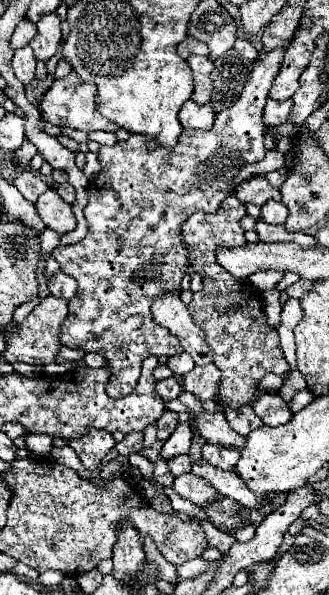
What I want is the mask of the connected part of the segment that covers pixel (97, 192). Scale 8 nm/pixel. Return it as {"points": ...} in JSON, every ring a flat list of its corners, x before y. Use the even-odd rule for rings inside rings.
{"points":[[286,49,270,51,266,57,254,63,250,81,246,83,240,99,234,103,234,107,222,109,216,115,216,123,210,131,182,129,178,145,172,149,160,147,160,143,152,143,152,139,144,139,144,135,130,135,128,141,118,141,114,147,102,145,98,151,102,171,90,183,88,205,84,207,84,217,90,225,90,231,80,243,56,247,52,251,52,257,60,263,62,271,78,281,78,293,70,301,68,317,60,327,60,343,72,349,82,349,84,353,100,353,108,361,112,375,106,393,114,399,126,397,134,391,140,377,140,365,146,357,172,357,182,353,180,341,170,335,168,329,154,323,150,305,160,293,180,287,180,279,188,269,188,249,180,241,182,223,196,211,216,211,220,203,230,195,228,183,238,175,240,167,264,159,266,149,262,143,262,113,284,53]]}

